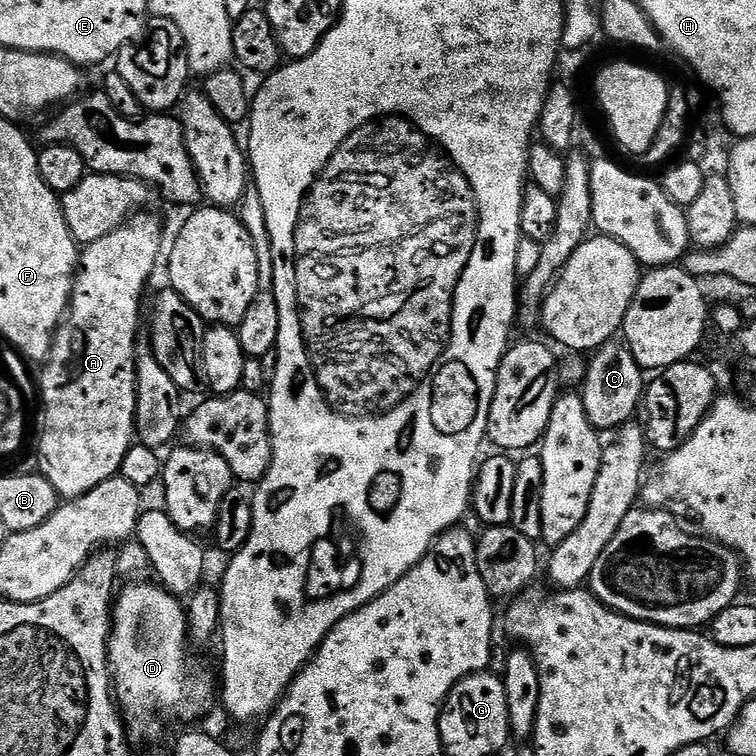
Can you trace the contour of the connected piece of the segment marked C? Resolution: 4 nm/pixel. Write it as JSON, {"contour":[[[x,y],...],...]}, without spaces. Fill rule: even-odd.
{"contour":[[[609,342],[596,349],[587,361],[582,381],[586,418],[598,430],[619,430],[637,415],[646,387],[646,372],[638,366],[634,354],[623,342]],[[593,359],[593,360],[592,360]],[[592,360],[592,361],[591,361]]]}

